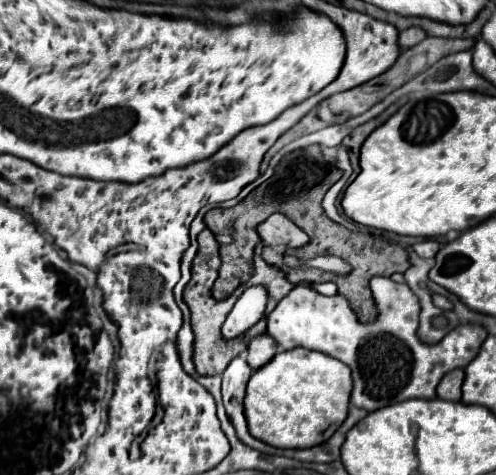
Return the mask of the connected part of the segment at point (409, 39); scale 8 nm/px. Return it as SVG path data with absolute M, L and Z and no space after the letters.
M411 27L411 29L405 29L405 31L399 33L399 37L397 37L397 45L399 45L399 49L409 49L409 47L417 45L419 41L423 41L425 37L427 37L427 35L425 35L423 29Z

